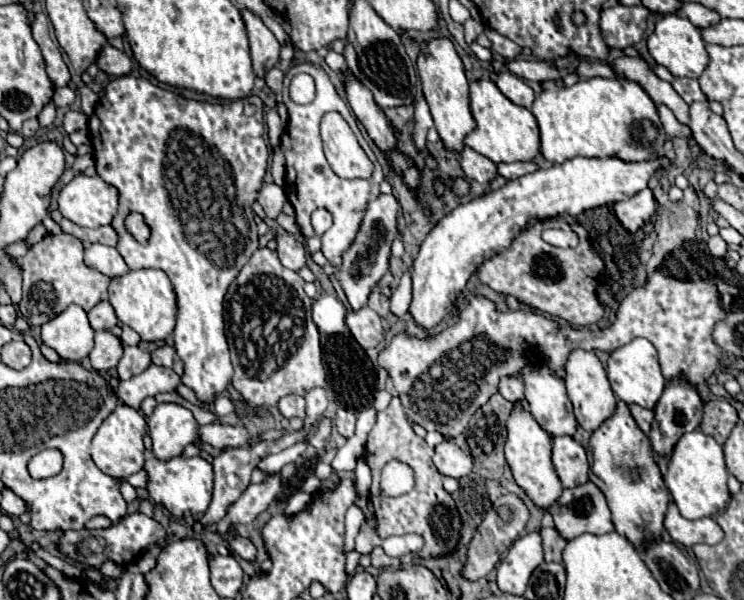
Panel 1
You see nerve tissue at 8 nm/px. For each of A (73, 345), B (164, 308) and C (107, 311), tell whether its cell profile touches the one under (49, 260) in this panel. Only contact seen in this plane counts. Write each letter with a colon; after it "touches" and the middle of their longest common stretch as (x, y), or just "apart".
A: touches (62, 311)
B: touches (107, 289)
C: touches (96, 304)

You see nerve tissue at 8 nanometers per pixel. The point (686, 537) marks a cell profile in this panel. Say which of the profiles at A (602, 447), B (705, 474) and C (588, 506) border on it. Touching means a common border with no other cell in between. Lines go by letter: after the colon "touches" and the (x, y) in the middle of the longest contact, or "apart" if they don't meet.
A: touches (664, 516)
B: touches (687, 517)
C: apart

